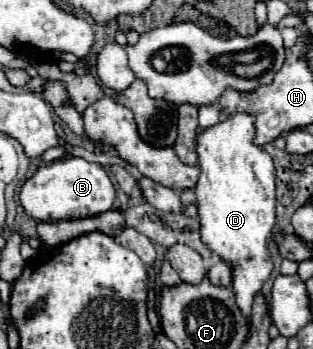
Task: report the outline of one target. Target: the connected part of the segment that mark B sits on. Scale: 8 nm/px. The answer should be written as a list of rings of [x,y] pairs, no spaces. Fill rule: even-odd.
[[[74,156],[40,166],[20,188],[20,204],[26,214],[38,212],[38,208],[72,208],[72,218],[84,218],[110,210],[114,198],[116,188],[104,166]]]

